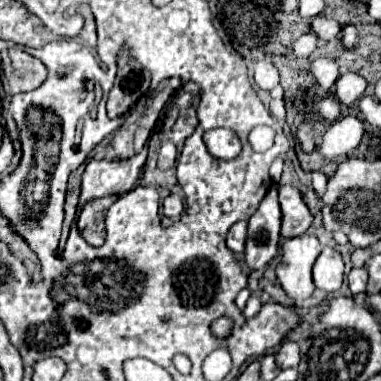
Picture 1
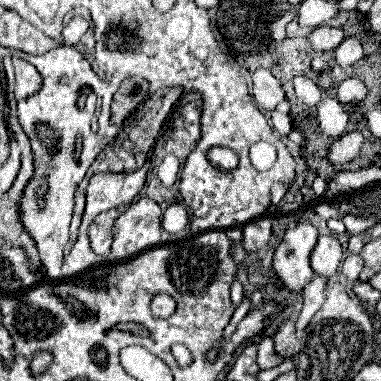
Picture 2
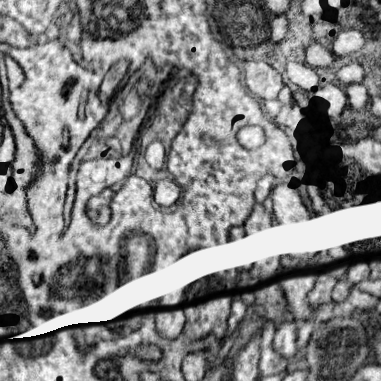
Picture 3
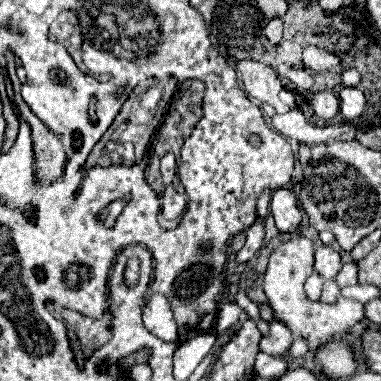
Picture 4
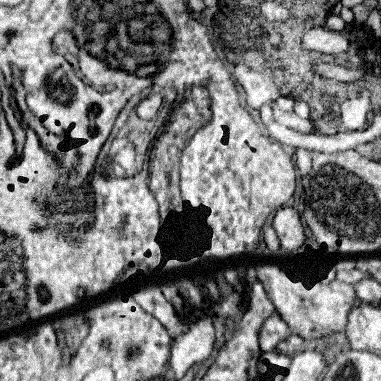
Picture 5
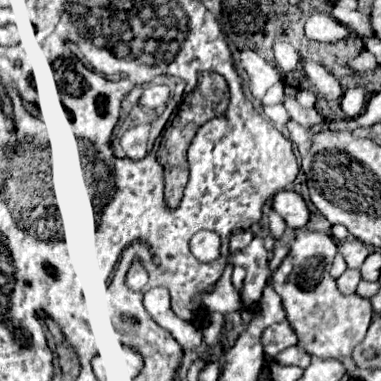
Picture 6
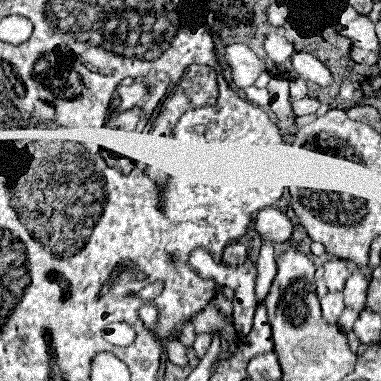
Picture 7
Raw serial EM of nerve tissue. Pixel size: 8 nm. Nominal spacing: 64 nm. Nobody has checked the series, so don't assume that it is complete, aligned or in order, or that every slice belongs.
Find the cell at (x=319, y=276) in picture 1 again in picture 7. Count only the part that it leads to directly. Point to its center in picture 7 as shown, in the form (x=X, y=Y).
(x=336, y=273)

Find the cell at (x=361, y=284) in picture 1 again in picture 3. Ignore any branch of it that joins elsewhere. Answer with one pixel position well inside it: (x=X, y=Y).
(x=360, y=271)

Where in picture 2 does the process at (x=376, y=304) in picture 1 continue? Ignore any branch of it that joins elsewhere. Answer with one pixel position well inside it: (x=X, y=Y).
(x=363, y=292)

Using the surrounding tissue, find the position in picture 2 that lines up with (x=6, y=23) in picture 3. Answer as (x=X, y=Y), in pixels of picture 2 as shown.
(x=14, y=25)

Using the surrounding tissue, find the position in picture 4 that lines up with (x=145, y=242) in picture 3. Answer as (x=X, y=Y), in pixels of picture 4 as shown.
(x=145, y=259)

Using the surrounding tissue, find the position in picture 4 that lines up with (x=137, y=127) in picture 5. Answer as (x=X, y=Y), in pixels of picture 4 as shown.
(x=137, y=120)

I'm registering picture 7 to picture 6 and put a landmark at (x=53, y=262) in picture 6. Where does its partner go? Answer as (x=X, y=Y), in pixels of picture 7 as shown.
(x=65, y=272)

